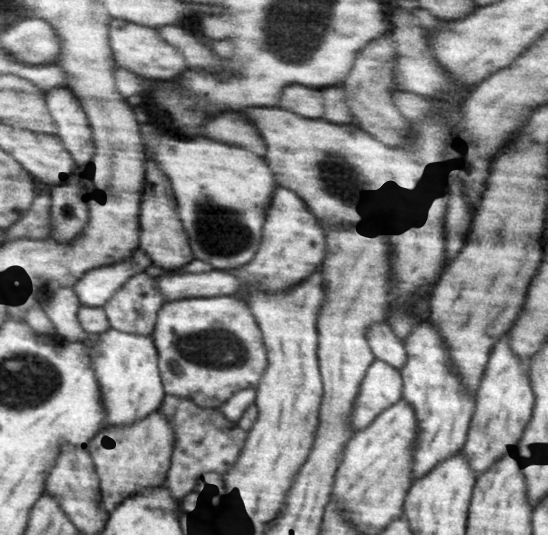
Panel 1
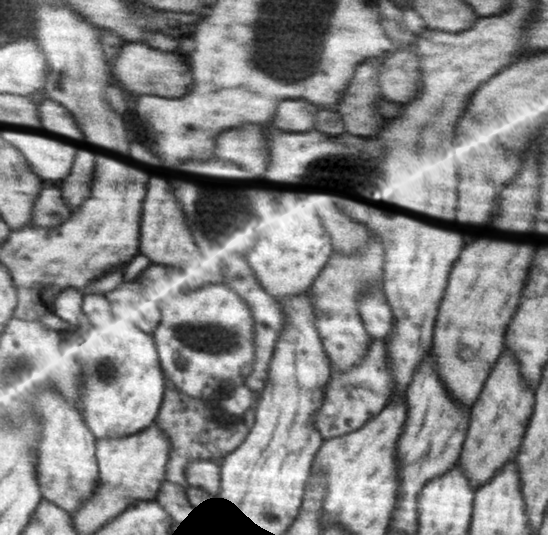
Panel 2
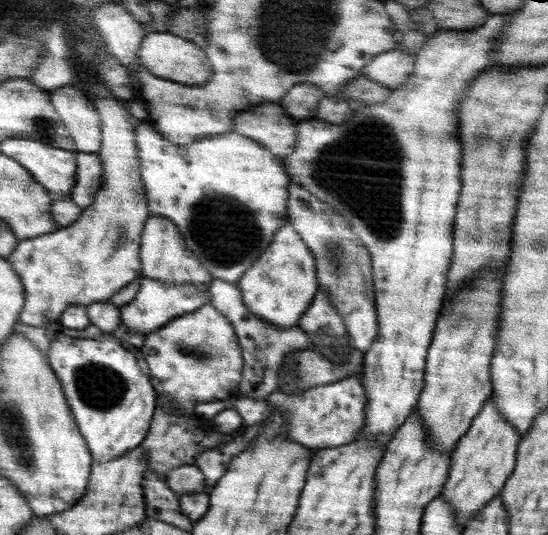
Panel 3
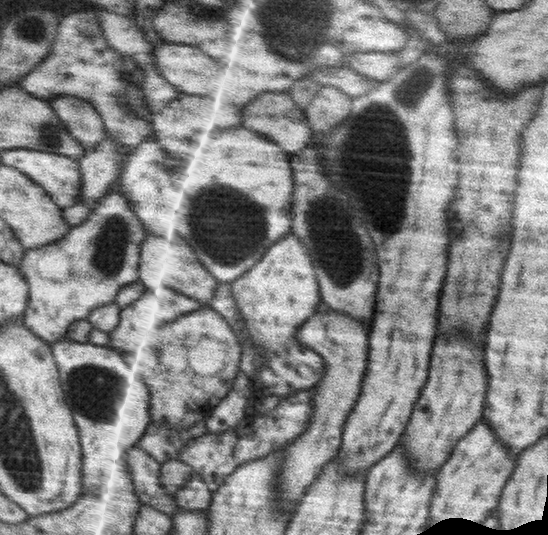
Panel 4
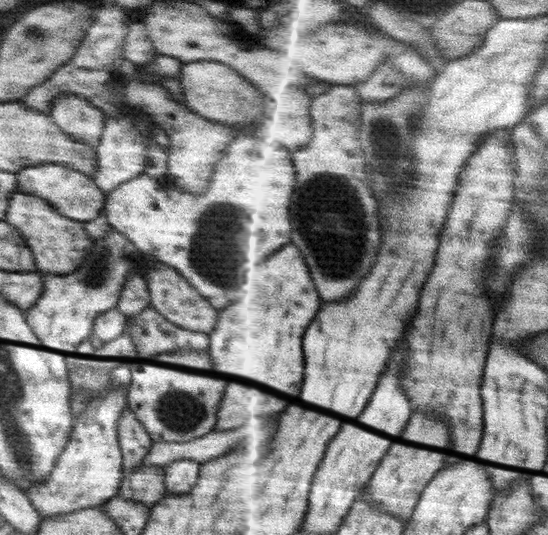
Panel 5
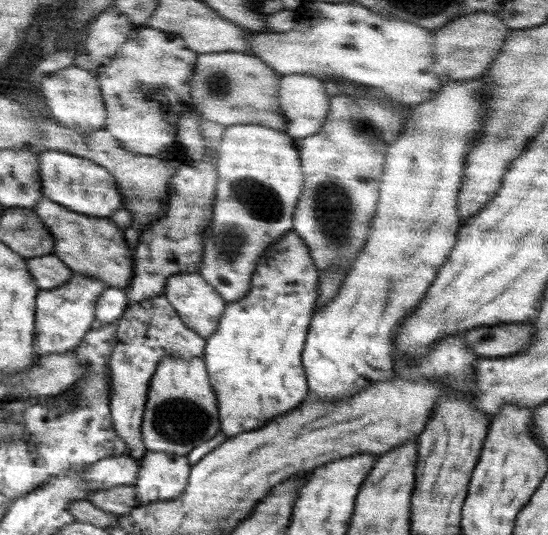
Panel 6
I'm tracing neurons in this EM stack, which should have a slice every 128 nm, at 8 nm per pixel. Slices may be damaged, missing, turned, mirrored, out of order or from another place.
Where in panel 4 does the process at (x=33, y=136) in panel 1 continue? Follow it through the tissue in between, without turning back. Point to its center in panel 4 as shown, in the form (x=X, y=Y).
(x=60, y=175)

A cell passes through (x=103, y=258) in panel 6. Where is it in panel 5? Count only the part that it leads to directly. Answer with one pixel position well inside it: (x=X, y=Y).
(x=60, y=244)

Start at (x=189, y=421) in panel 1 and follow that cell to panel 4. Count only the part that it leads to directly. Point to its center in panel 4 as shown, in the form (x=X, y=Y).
(x=165, y=444)

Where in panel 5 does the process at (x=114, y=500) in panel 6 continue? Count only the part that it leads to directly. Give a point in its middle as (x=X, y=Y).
(x=146, y=486)

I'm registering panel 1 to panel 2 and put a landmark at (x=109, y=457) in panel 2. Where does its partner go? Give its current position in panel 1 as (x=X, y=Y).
(x=104, y=465)

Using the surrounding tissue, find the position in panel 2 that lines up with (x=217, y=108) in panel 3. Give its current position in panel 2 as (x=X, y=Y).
(x=209, y=126)

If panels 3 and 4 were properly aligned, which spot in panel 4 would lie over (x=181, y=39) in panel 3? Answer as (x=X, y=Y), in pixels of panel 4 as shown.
(x=179, y=44)

